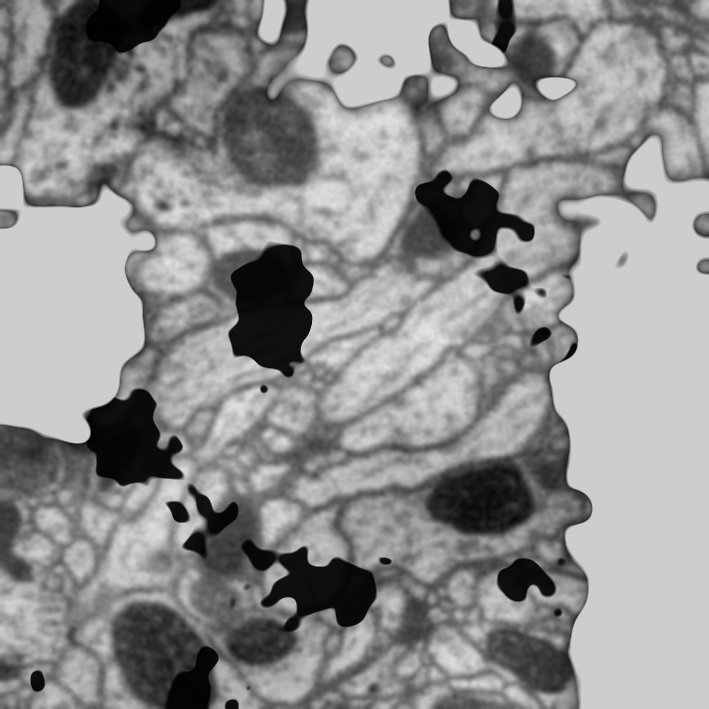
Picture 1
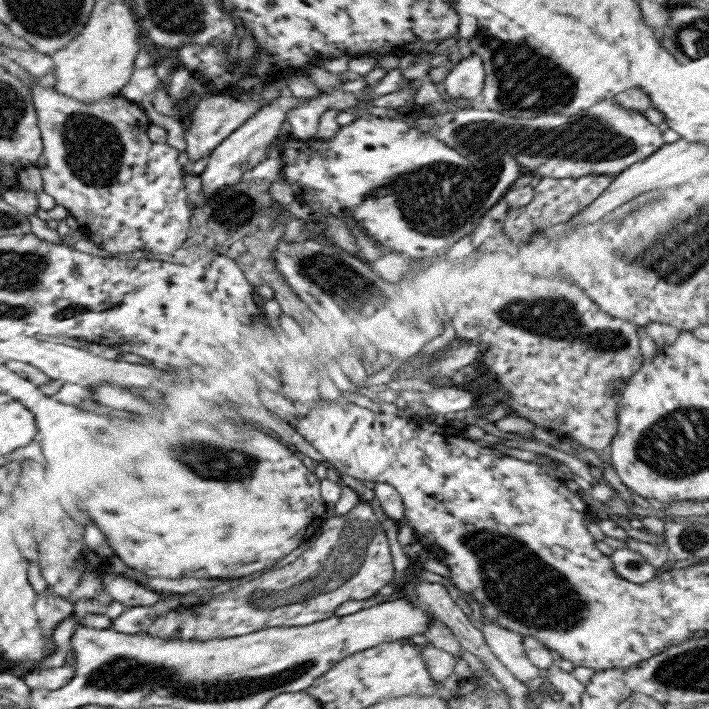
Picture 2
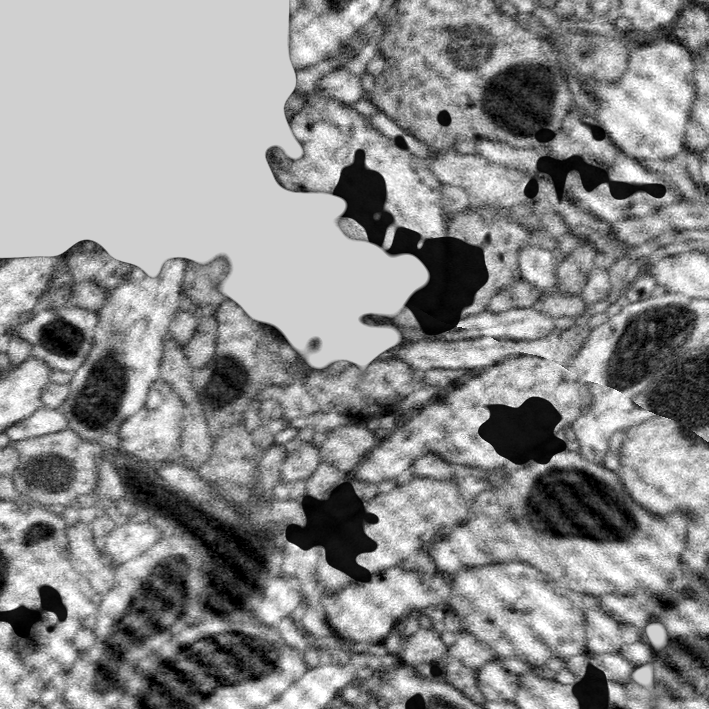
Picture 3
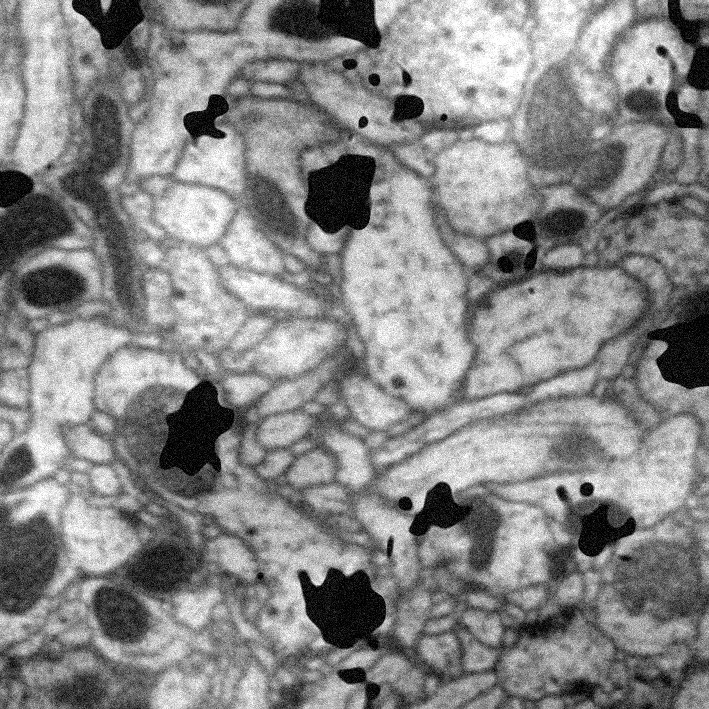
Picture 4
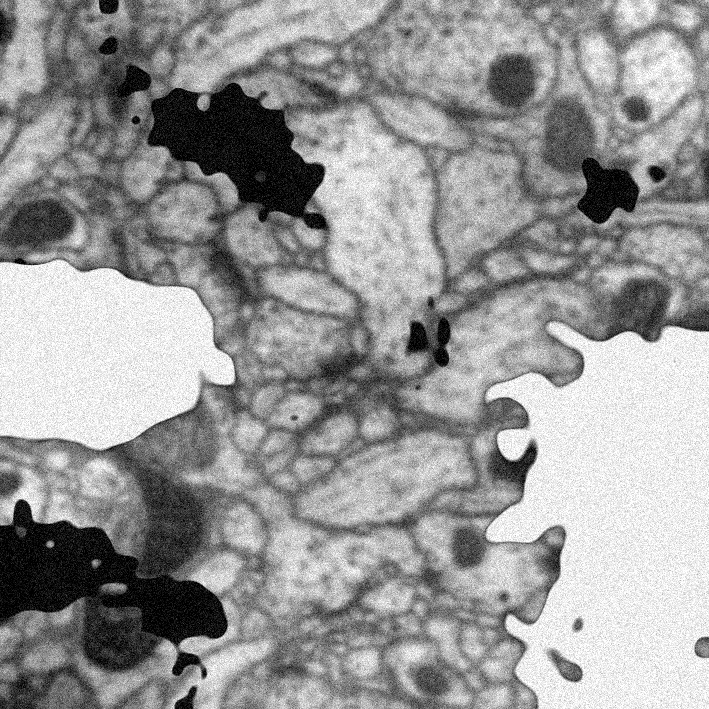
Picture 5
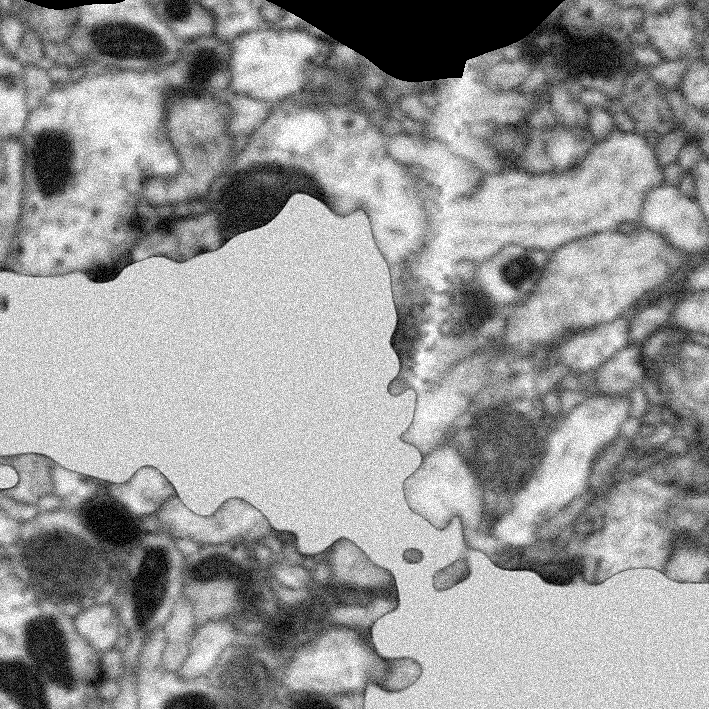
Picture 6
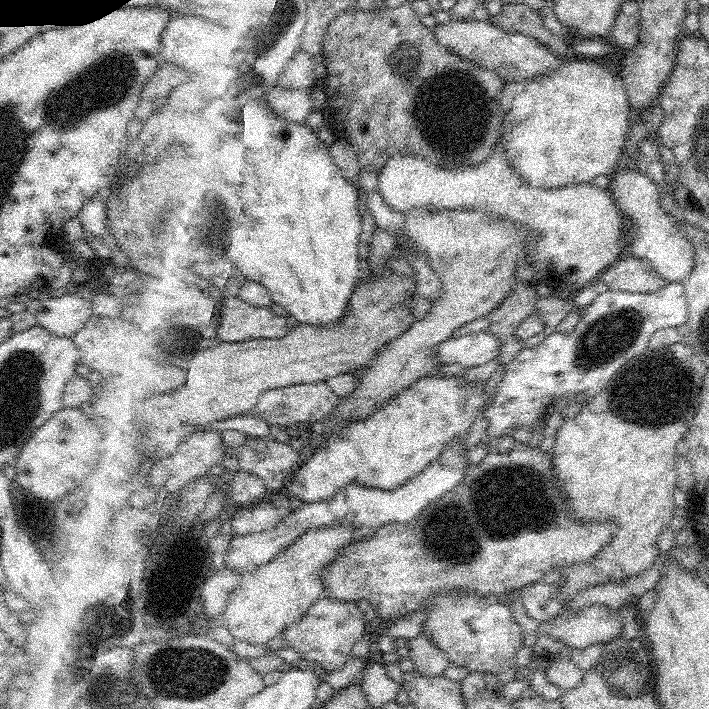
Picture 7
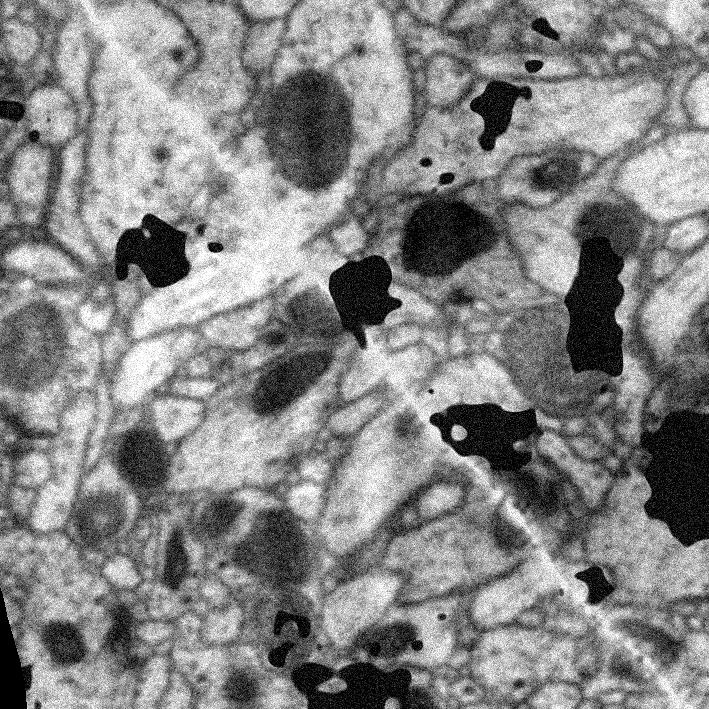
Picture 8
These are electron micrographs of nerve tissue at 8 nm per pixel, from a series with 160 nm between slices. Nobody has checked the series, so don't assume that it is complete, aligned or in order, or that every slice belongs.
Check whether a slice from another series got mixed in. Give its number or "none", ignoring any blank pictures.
2

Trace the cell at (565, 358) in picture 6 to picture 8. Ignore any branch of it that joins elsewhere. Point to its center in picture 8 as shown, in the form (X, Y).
(685, 236)

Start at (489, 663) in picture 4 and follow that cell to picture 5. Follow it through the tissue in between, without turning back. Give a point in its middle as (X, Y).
(445, 632)

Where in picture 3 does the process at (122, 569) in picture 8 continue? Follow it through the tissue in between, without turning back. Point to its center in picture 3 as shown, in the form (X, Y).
(84, 547)

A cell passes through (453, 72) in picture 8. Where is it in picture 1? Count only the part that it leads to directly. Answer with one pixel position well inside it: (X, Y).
(462, 111)

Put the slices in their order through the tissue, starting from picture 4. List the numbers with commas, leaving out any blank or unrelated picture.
4, 5, 3, 7, 1, 6, 8

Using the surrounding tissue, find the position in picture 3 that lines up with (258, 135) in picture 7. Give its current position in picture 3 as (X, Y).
(330, 111)

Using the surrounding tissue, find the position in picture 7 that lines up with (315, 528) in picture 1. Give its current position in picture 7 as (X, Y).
(279, 580)

